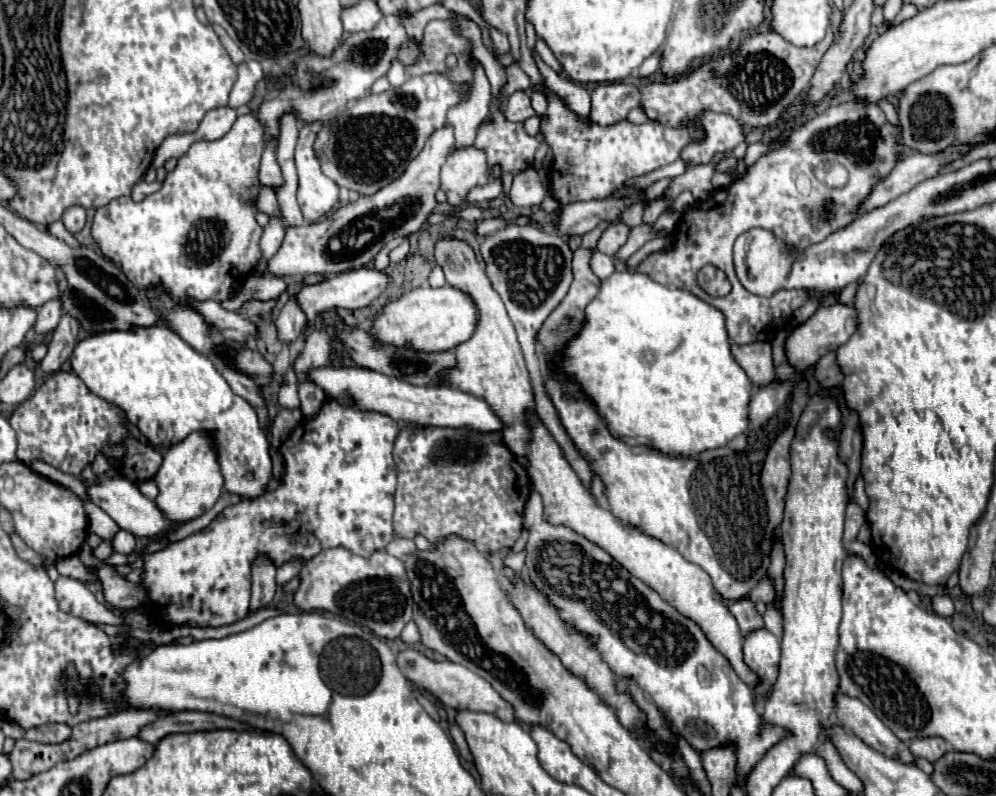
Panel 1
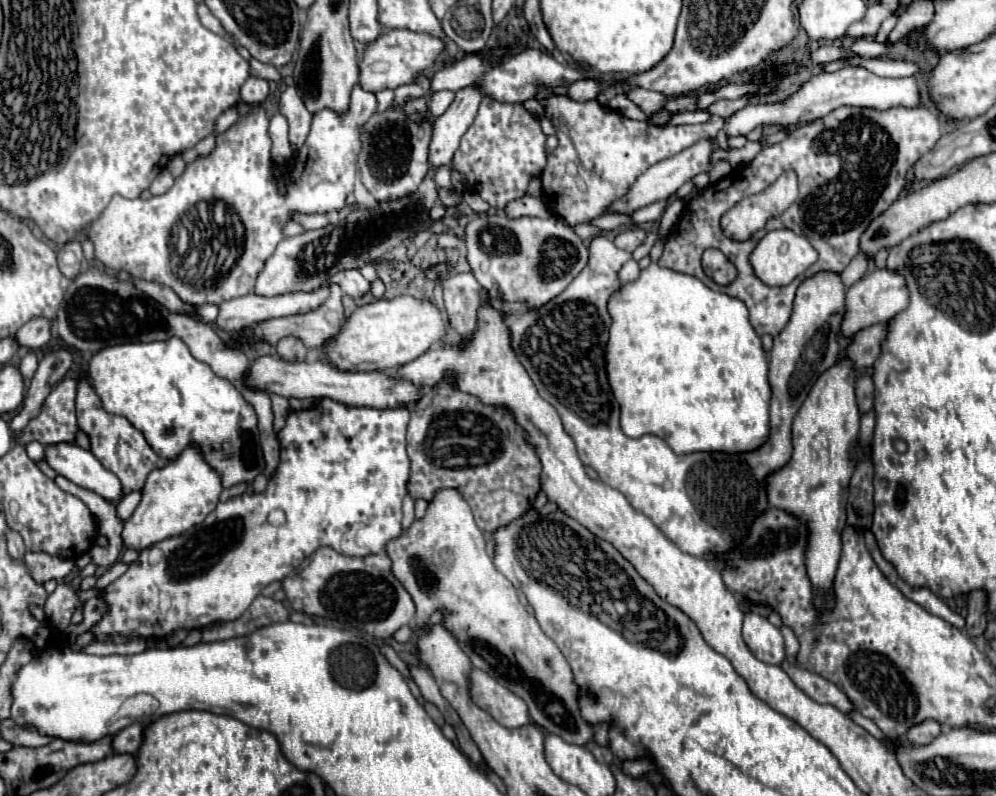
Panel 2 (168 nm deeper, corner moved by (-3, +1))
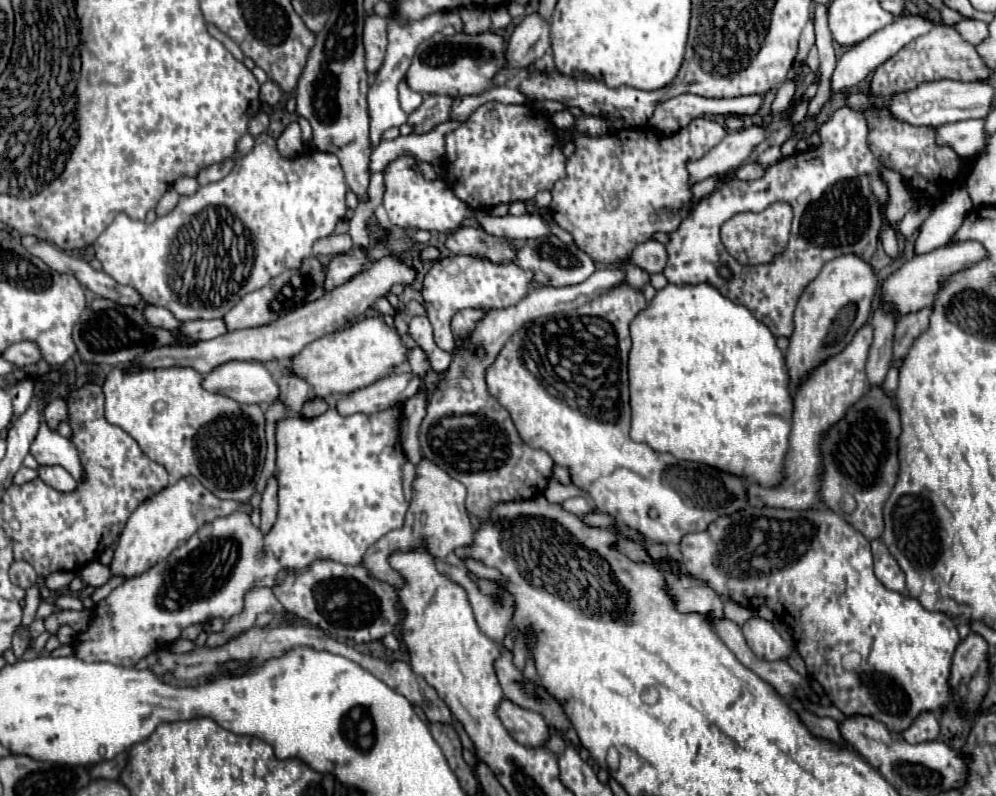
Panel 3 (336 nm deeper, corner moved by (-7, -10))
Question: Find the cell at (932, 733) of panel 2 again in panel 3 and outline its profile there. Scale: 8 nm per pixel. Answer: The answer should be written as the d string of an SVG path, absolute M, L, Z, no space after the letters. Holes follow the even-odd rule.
M923 712L923 716L919 716L919 720L907 732L903 732L903 738L909 744L937 740L937 736L939 736L939 722L933 712Z

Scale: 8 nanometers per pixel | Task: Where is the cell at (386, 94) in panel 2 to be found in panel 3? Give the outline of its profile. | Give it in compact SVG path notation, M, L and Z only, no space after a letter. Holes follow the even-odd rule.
M405 80L399 84L399 102L401 102L401 108L409 114L413 110L417 110L423 102L423 96L419 92L411 92L409 86L405 84Z

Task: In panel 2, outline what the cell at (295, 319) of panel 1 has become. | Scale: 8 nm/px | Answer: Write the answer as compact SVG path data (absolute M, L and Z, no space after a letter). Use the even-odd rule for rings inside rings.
M283 337L277 343L277 353L283 361L305 361L307 349L297 337Z

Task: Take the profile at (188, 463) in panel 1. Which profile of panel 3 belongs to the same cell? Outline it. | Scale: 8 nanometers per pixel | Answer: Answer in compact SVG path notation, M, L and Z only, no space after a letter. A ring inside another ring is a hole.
M195 476L179 478L173 486L163 488L161 492L149 496L129 518L125 530L119 536L115 556L111 562L111 572L121 576L139 576L151 568L151 564L165 560L175 548L183 546L203 524L211 522L215 516L229 516L235 510L251 512L251 506L245 508L233 500L219 500L211 494Z

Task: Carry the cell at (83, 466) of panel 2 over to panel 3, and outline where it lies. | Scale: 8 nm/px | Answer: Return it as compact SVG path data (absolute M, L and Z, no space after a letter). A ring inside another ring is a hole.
M45 422L41 424L39 436L31 446L31 454L41 466L63 466L75 478L75 482L85 480L85 468L73 442L57 432L51 432Z

